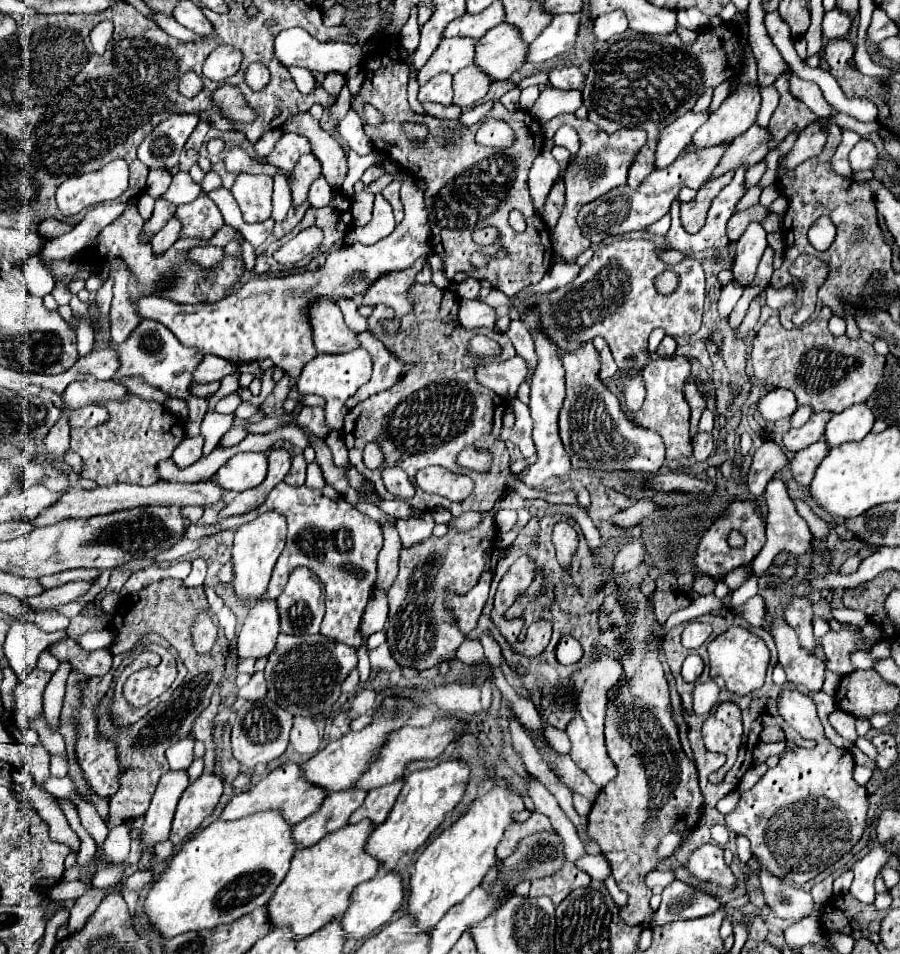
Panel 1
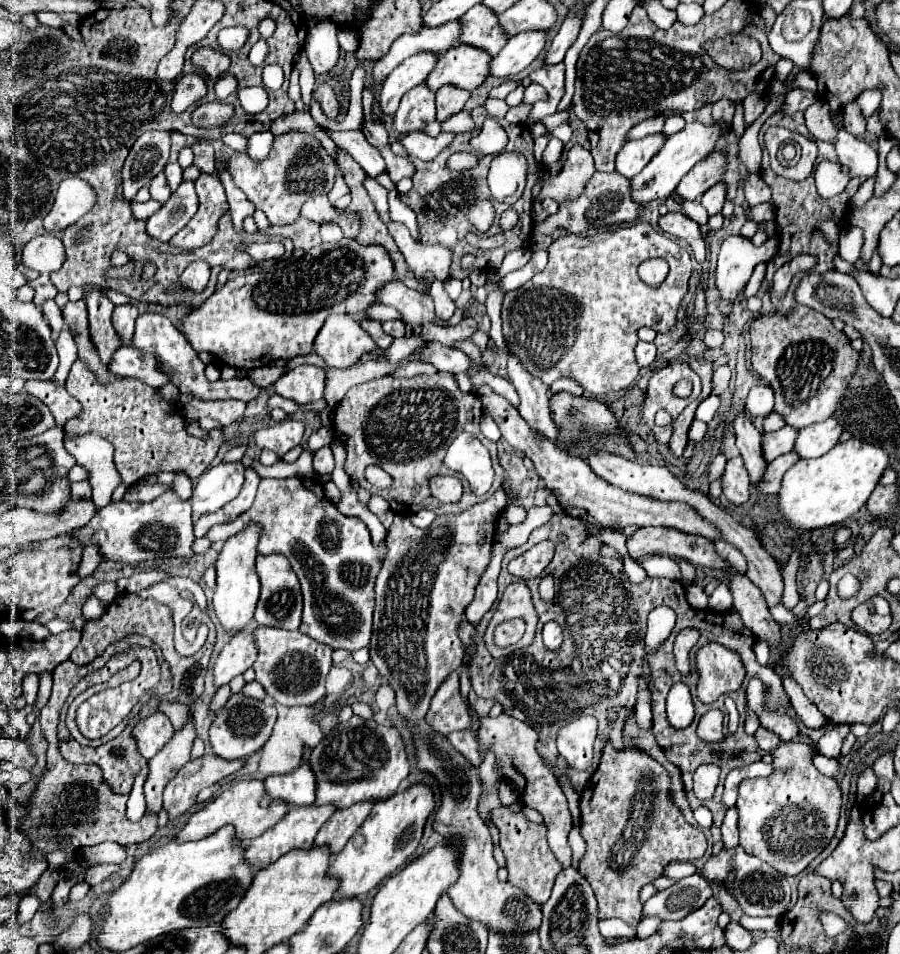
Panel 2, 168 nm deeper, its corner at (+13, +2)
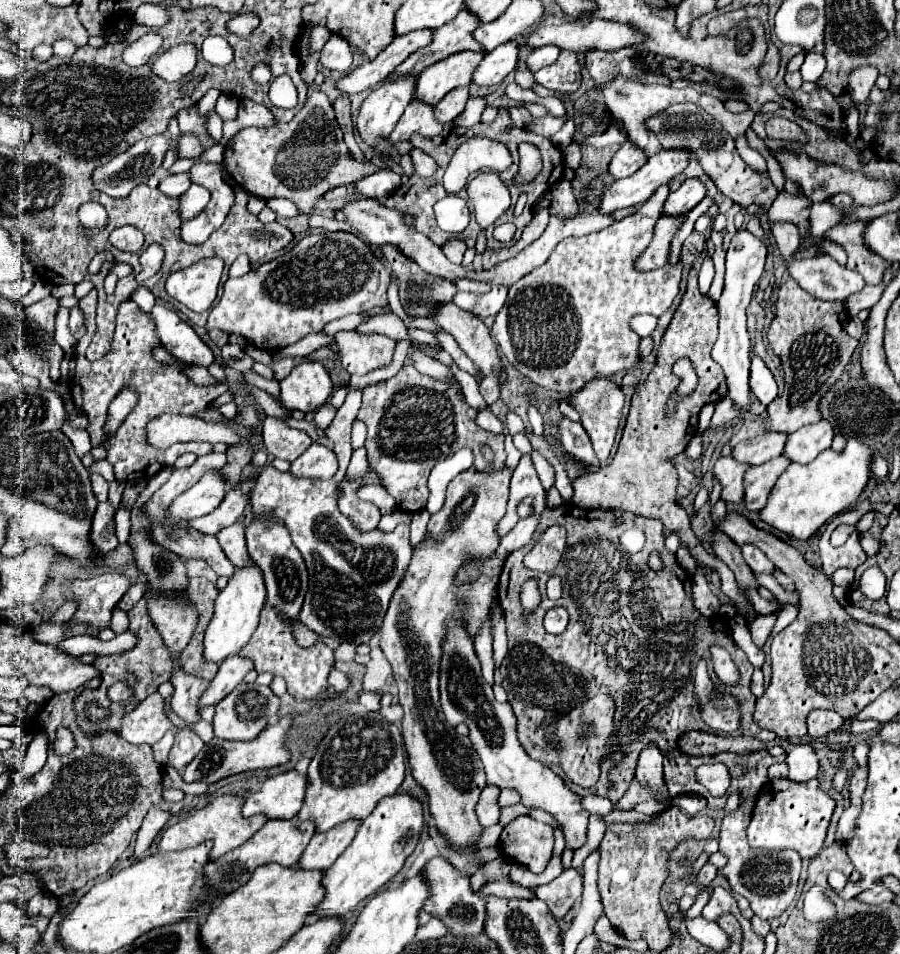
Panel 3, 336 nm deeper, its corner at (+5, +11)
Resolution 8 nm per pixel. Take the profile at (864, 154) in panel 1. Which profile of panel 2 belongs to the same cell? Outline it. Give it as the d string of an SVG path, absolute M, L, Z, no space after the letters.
M850 103L844 107L844 129L854 137L864 137L866 133L866 119L860 115L860 109L856 103Z

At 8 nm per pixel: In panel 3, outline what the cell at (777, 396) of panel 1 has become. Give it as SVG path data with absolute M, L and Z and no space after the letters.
M752 356L750 364L750 390L762 404L770 404L778 394L778 386L772 372L758 356Z

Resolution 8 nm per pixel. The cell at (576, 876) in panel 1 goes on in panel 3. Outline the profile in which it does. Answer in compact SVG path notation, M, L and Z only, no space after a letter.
M528 816L510 822L500 834L500 852L504 858L542 874L552 858L554 830Z

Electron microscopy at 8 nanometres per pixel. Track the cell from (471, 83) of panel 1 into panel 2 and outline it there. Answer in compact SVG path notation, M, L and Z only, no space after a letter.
M442 85L436 91L436 109L438 109L438 121L444 121L446 117L450 117L450 113L458 113L464 103L468 101L470 91L462 91L456 89L454 85Z

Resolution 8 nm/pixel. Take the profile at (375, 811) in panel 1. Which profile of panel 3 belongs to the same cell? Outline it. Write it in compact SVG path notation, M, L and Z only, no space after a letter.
M348 820L338 828L332 828L324 834L314 834L308 842L302 858L298 860L296 868L302 870L328 870L336 858L350 846L358 830L358 820Z

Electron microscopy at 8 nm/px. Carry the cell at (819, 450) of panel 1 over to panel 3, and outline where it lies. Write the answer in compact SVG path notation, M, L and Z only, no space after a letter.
M778 456L758 468L750 468L744 474L744 504L746 510L750 512L758 512L764 508L770 488L774 488L778 476L782 470L786 470L786 466L790 464L790 460L786 460L784 456Z

